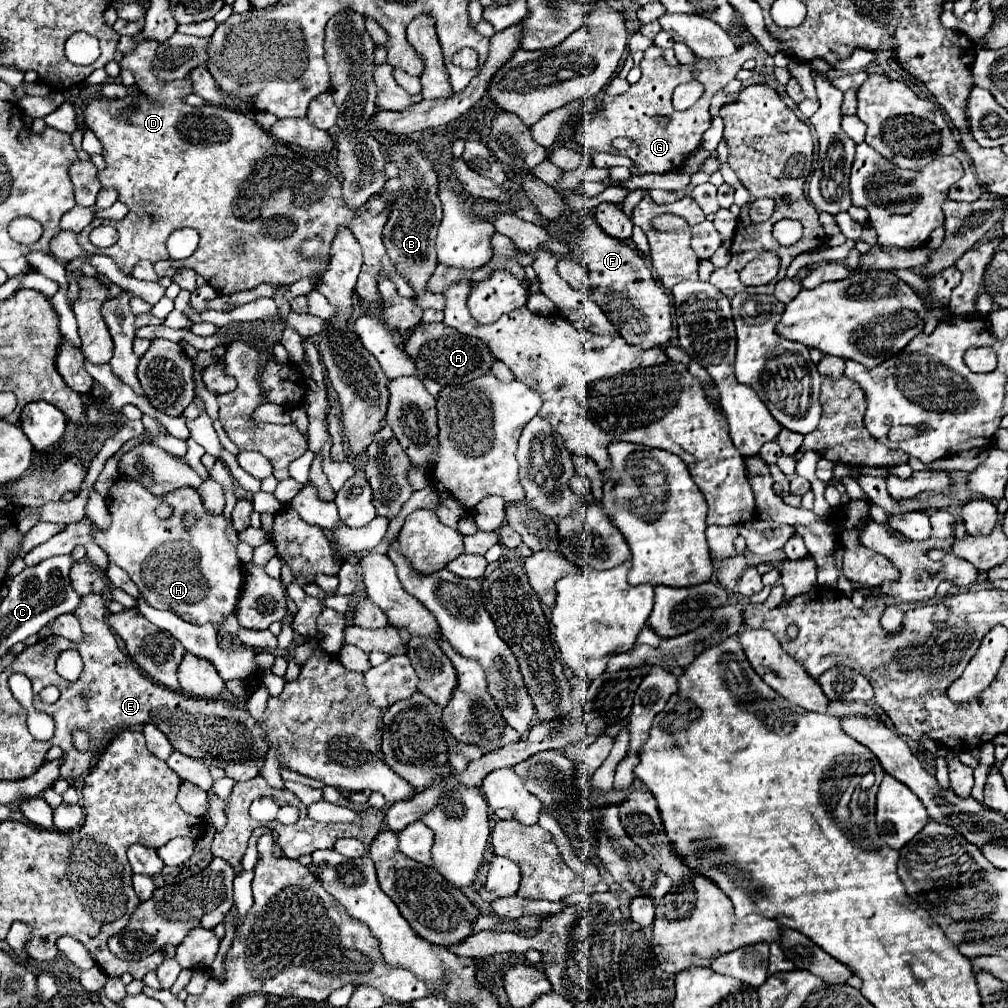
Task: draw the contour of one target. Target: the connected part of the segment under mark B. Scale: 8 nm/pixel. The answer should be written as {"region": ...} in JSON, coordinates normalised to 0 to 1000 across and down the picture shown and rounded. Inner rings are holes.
{"region":[[[395,142],[385,148],[387,160],[391,160],[397,166],[397,178],[399,188],[395,189],[395,199],[391,201],[389,209],[385,211],[385,221],[379,227],[379,239],[385,249],[385,255],[389,261],[393,261],[393,269],[411,285],[413,289],[413,301],[419,307],[437,307],[440,309],[442,297],[440,293],[423,291],[423,279],[429,275],[431,265],[435,261],[433,247],[431,247],[431,235],[433,227],[438,219],[438,203],[435,199],[435,178],[429,168],[429,162],[413,148],[411,142]]]}

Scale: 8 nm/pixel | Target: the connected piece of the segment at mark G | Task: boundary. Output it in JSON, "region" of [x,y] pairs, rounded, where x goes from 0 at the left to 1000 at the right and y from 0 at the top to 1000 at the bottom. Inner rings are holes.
{"region":[[[740,43],[736,47],[732,47],[724,57],[716,57],[710,61],[694,61],[688,66],[683,64],[675,64],[675,66],[665,66],[659,59],[657,59],[657,51],[647,45],[641,49],[639,59],[635,63],[637,68],[637,76],[633,82],[625,84],[625,88],[619,94],[599,94],[595,108],[579,122],[575,122],[573,130],[571,130],[571,140],[583,150],[603,150],[603,152],[613,152],[605,146],[607,138],[611,136],[623,136],[627,138],[627,146],[619,150],[621,156],[625,156],[629,162],[633,164],[635,170],[632,173],[641,172],[662,172],[677,166],[677,162],[687,154],[687,150],[690,150],[696,142],[696,132],[704,126],[704,100],[710,92],[716,90],[716,86],[726,80],[732,70],[736,68],[736,63],[740,59],[748,59],[750,57],[750,47]],[[685,78],[692,78],[698,84],[698,92],[696,98],[690,100],[690,104],[687,104],[681,110],[671,110],[667,106],[667,90],[671,84],[681,82]],[[651,114],[661,114],[665,116],[665,122],[661,126],[653,126],[653,122],[649,120]]]}

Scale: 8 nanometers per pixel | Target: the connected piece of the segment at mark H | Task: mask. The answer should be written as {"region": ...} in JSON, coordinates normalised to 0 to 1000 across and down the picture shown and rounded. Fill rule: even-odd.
{"region":[[[119,473],[109,483],[109,511],[111,521],[107,527],[93,523],[93,537],[107,549],[111,559],[129,570],[139,584],[139,592],[153,604],[177,608],[187,618],[210,618],[216,624],[216,632],[226,632],[222,618],[234,608],[240,586],[240,559],[234,553],[234,541],[224,531],[226,517],[222,509],[206,509],[194,485],[185,483],[163,493],[153,493],[135,477]],[[161,499],[173,505],[169,515],[155,511],[155,503]],[[185,507],[196,513],[194,523],[188,527],[181,521]]]}

